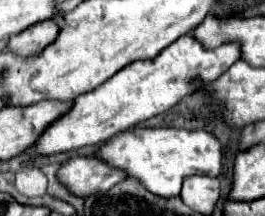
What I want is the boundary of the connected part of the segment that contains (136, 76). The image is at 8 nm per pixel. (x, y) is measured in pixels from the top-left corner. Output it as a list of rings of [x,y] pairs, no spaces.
[[[186,34],[178,38],[174,44],[170,44],[166,50],[162,50],[158,58],[132,62],[130,66],[124,66],[122,72],[114,74],[114,78],[106,80],[102,86],[74,98],[70,110],[64,112],[54,122],[50,122],[50,126],[40,134],[40,138],[32,146],[32,154],[52,156],[52,154],[72,152],[84,146],[100,144],[112,138],[114,134],[128,130],[176,106],[184,96],[196,90],[196,86],[190,84],[192,78],[200,76],[204,82],[210,82],[218,78],[218,74],[228,70],[230,64],[234,64],[238,58],[240,58],[240,50],[238,44],[234,42],[224,44],[216,50],[208,50],[198,40]]]

